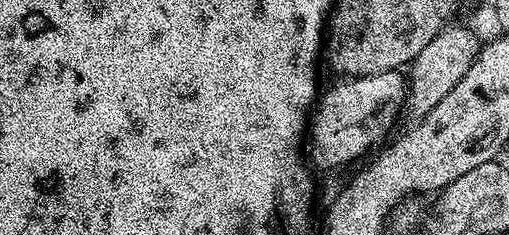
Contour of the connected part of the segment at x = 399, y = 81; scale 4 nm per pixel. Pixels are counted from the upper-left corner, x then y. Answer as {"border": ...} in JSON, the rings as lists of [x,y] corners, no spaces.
{"border":[[[400,71],[354,76],[337,83],[341,84],[320,93],[307,125],[307,156],[314,169],[337,168],[340,164],[349,164],[352,160],[367,155],[372,148],[380,149],[390,139],[389,131],[392,130],[397,115],[403,112],[403,105],[407,100],[407,80]]]}

